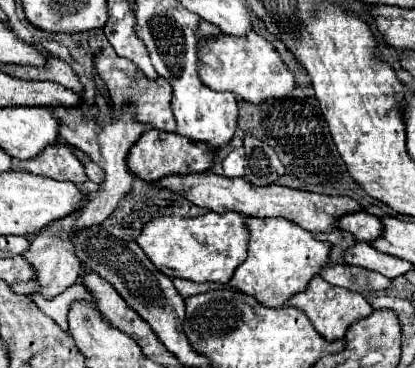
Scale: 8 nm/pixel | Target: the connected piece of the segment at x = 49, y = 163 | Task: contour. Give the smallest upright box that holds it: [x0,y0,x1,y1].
[18,143,88,183]

